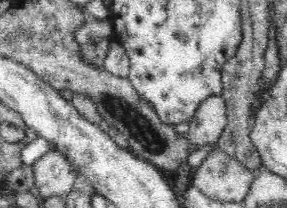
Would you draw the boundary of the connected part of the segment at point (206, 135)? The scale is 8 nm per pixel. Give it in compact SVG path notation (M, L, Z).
M207 94L188 119L189 137L193 147L217 142L219 132L226 122L226 101L222 94Z

